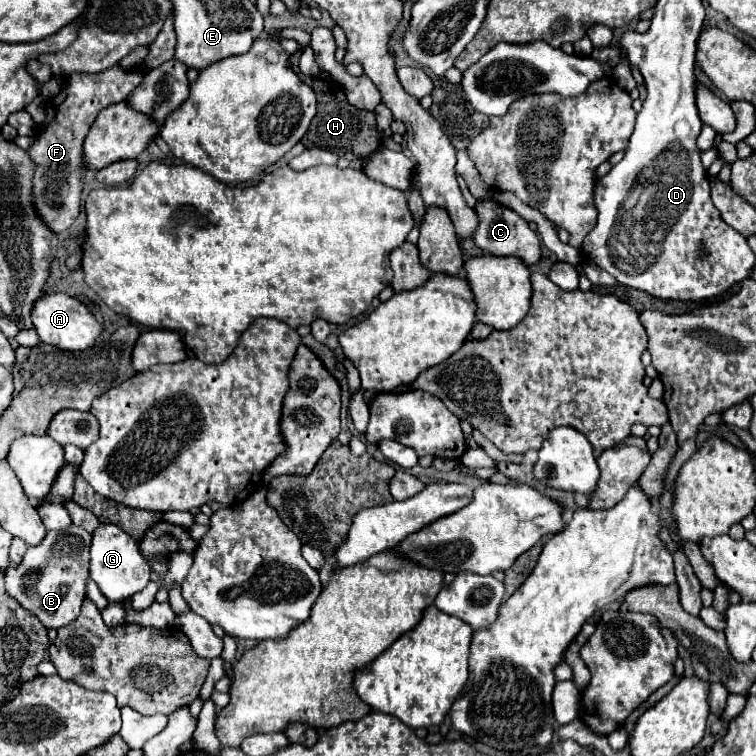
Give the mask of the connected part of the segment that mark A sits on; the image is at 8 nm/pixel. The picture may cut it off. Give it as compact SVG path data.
M51 293L51 295L37 299L33 305L31 317L33 317L33 325L39 333L39 339L43 343L55 345L65 351L85 351L85 349L93 347L97 337L103 331L101 323L91 315L91 311L83 303L79 303L77 299L73 299L65 293Z

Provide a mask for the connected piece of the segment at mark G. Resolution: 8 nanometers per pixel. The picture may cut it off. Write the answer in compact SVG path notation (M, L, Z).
M99 523L99 527L93 531L93 543L91 543L91 579L99 585L101 593L113 601L127 601L133 593L145 589L149 583L151 567L141 557L137 541L127 535L119 525L113 523Z

